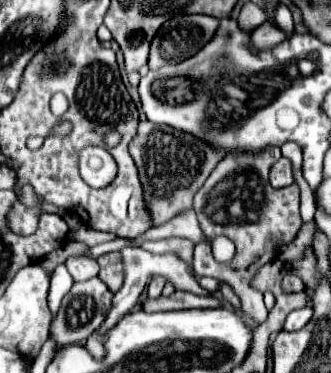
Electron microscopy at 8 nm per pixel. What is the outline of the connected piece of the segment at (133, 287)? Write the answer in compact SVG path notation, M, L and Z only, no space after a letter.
M127 246L127 248L119 250L119 254L121 254L121 258L123 258L125 284L123 284L123 288L113 296L113 306L111 306L111 310L109 310L103 326L99 328L99 342L103 342L103 334L107 334L107 330L111 330L111 326L115 326L115 322L119 322L119 318L127 316L127 314L137 306L139 296L141 296L143 290L147 288L149 280L151 280L153 276L157 276L157 274L161 274L167 282L171 282L171 284L175 286L175 290L187 290L187 292L193 292L193 294L209 294L207 290L203 290L203 288L197 284L197 280L195 280L195 276L193 276L191 264L187 264L185 260L181 260L175 252L151 254L151 252L147 252L147 250L139 250L139 248L135 250L135 248Z

